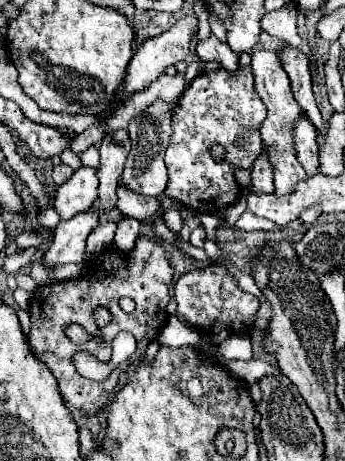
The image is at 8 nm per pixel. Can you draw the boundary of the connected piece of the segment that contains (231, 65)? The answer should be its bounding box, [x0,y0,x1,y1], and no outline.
[197,37,239,73]

